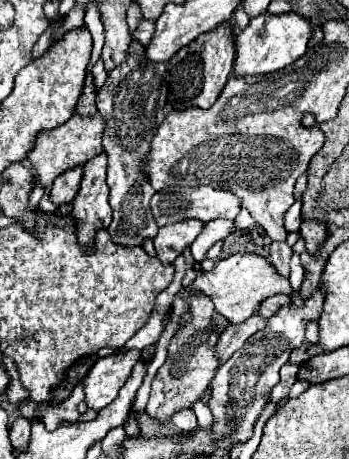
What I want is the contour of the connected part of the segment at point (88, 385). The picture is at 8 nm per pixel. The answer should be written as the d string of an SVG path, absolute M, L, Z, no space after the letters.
M130 349L124 353L116 353L116 355L98 359L96 365L84 377L86 405L98 411L110 405L110 401L118 397L118 391L128 381L138 359L140 359L138 349Z

